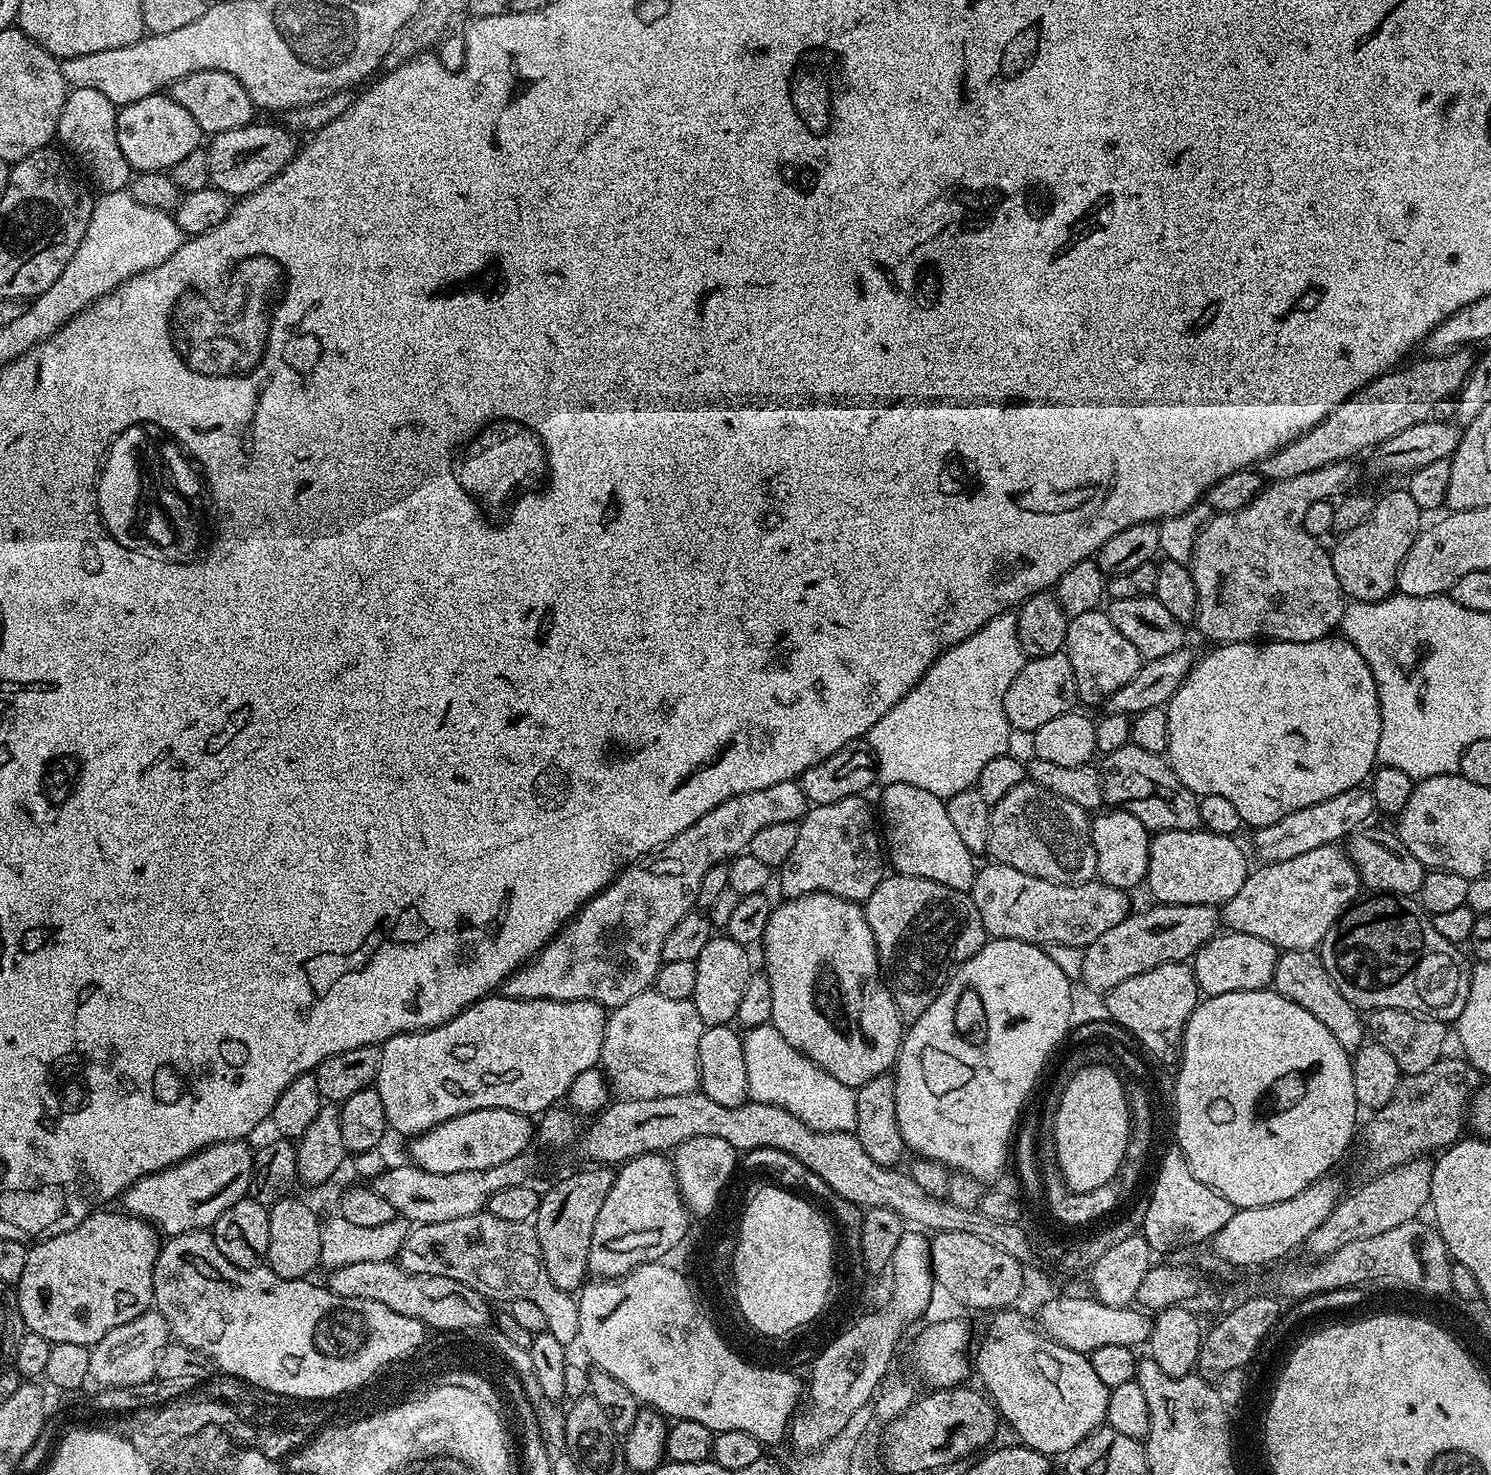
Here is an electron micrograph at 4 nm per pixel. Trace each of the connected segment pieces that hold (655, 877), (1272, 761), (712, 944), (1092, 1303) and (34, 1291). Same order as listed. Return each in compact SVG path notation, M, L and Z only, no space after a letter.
M796 780L774 782L774 786L766 786L766 790L750 790L750 794L738 794L734 798L730 798L726 802L714 806L714 810L702 814L702 818L698 818L698 822L694 822L694 826L682 830L682 834L675 836L663 848L658 848L655 852L645 855L643 858L637 860L635 864L627 865L607 888L603 888L594 899L589 900L568 921L567 925L556 933L555 938L538 955L532 957L524 967L519 968L517 972L513 972L504 981L502 985L503 995L510 998L518 998L519 1000L589 1000L590 1002L598 1002L606 1010L613 1010L628 1002L630 998L634 998L635 995L649 991L655 985L656 975L662 963L662 942L666 942L666 934L670 934L670 930L674 930L674 926L678 926L678 922L682 922L682 918L688 912L693 911L696 903L696 895L706 872L716 864L723 864L731 861L733 856L739 856L741 852L747 849L750 838L754 838L754 834L758 834L758 830L762 830L762 826L774 826L774 822L799 822L803 819L809 808L810 805L806 794L801 790Z
M1329 634L1321 640L1310 642L1245 642L1242 644L1222 644L1213 647L1213 652L1201 655L1188 672L1188 677L1178 686L1178 690L1167 702L1168 721L1170 722L1170 738L1166 759L1174 770L1176 777L1196 793L1197 797L1219 794L1232 803L1241 821L1245 825L1252 824L1253 829L1270 826L1281 820L1286 814L1294 814L1294 810L1302 810L1306 806L1314 806L1318 802L1326 802L1326 798L1334 798L1334 794L1342 794L1351 788L1361 787L1371 777L1378 761L1378 738L1381 734L1382 718L1380 703L1376 693L1374 674L1370 666L1366 666L1366 658L1358 654L1358 650L1350 641L1336 634Z
M716 934L710 942L706 942L702 954L695 960L698 966L692 1004L705 1028L731 1025L738 1014L738 1005L742 1002L742 994L746 990L746 982L754 974L752 960L748 957L749 949L743 944L734 942L726 934Z
M1060 1294L1040 1306L1039 1327L1043 1335L1070 1350L1085 1354L1091 1354L1102 1346L1124 1346L1135 1349L1136 1344L1143 1345L1147 1341L1148 1335L1152 1333L1153 1321L1153 1317L1147 1311L1136 1306L1126 1308L1106 1306L1101 1300L1085 1296Z
M108 1210L94 1211L78 1222L78 1226L57 1236L35 1241L29 1247L22 1278L14 1285L18 1310L25 1329L42 1334L42 1338L51 1344L78 1342L93 1346L102 1335L153 1307L152 1275L162 1243L157 1229L148 1221L130 1216L123 1210L104 1211Z

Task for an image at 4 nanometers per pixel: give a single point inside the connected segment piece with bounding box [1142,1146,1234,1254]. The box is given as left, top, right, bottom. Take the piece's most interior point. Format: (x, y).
(1181, 1210)

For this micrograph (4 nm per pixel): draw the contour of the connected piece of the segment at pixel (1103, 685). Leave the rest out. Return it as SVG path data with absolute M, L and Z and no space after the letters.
M1097 610L1078 614L1068 621L1068 633L1063 651L1070 658L1070 666L1074 666L1074 682L1079 703L1103 705L1118 690L1118 686L1126 686L1134 674L1138 674L1142 657L1134 650L1132 643L1126 639L1110 622L1107 611Z

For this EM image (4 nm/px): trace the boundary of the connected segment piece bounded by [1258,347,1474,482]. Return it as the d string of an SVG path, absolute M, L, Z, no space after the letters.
M1463 347L1445 356L1428 356L1371 380L1367 386L1346 398L1346 402L1338 405L1329 416L1322 418L1318 426L1262 458L1258 465L1260 475L1268 482L1298 478L1298 474L1322 470L1322 466L1330 466L1339 460L1352 460L1359 452L1367 453L1394 438L1394 434L1402 434L1402 430L1410 430L1410 426L1425 423L1432 415L1434 404L1455 397L1466 382L1474 363L1473 353L1468 352L1471 351Z

